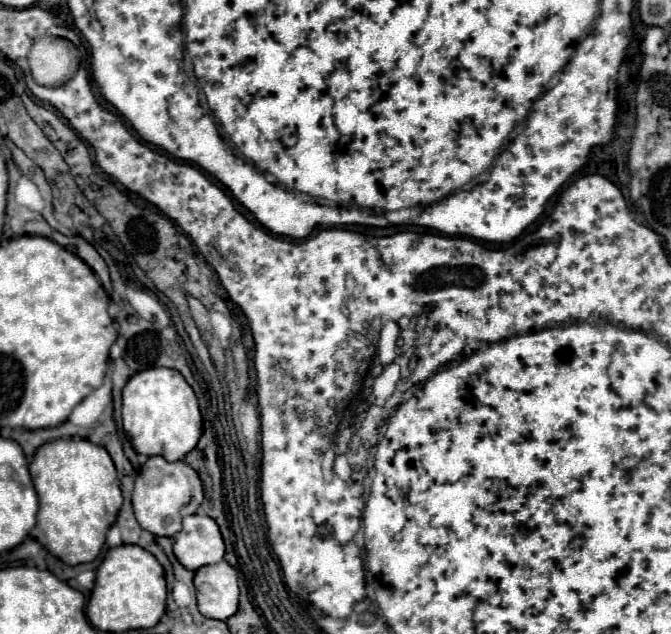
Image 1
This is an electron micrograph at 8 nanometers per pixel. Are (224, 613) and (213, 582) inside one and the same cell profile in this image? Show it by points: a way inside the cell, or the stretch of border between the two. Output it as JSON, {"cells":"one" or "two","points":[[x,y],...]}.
{"cells":"one","points":[[225,595]]}

